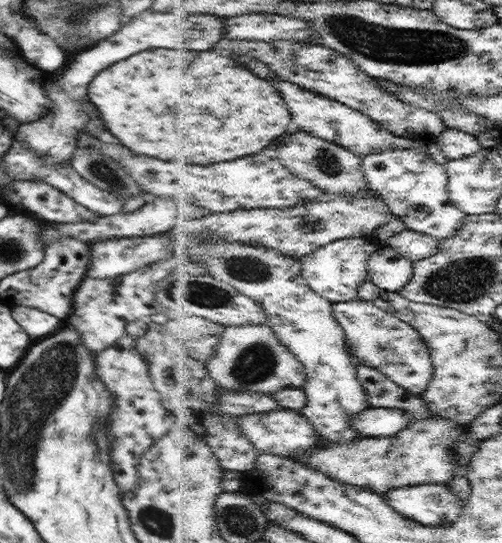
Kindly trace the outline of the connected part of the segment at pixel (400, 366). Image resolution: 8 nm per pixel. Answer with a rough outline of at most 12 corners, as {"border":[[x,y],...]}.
{"border":[[365,300],[334,304],[355,360],[414,394],[434,380],[413,324]]}

